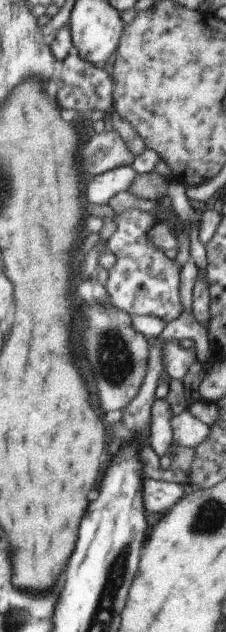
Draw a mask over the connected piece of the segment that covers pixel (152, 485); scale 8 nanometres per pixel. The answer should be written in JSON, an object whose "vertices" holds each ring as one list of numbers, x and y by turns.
{"vertices":[[143,480,143,500,147,504,147,512,167,514,187,494,187,490,189,486,175,482]]}

